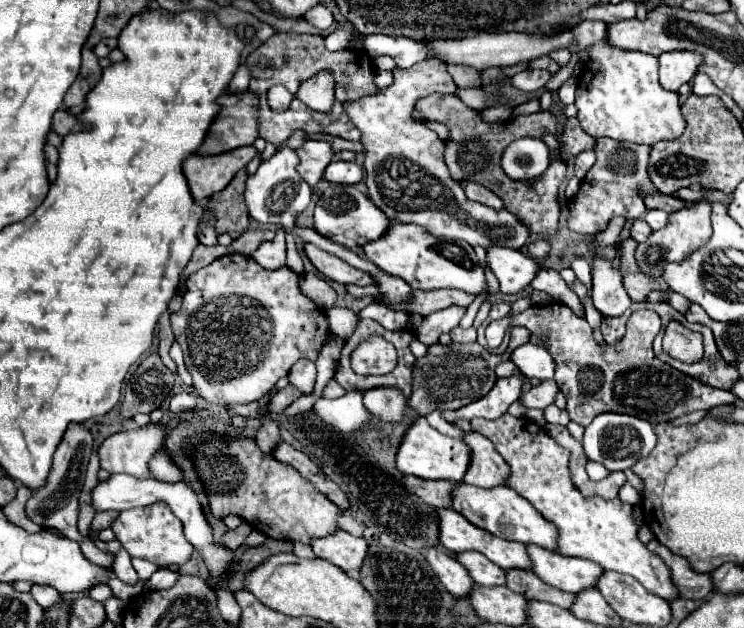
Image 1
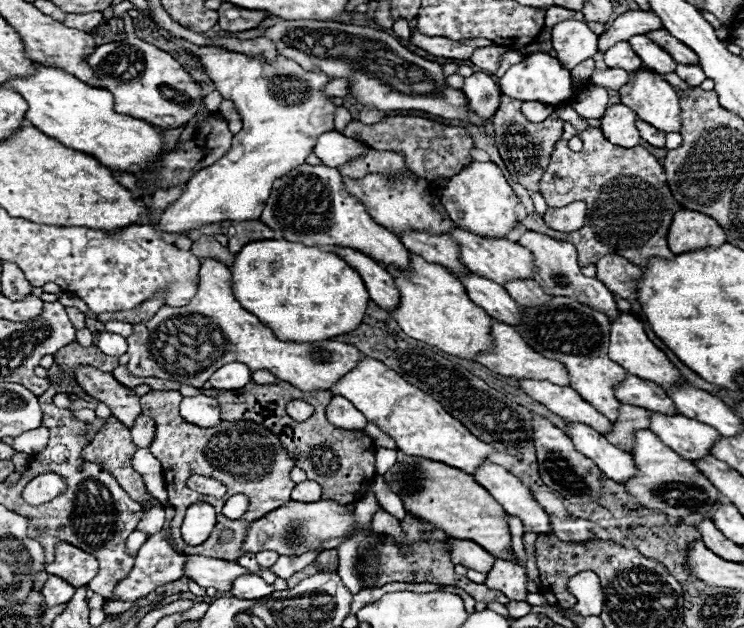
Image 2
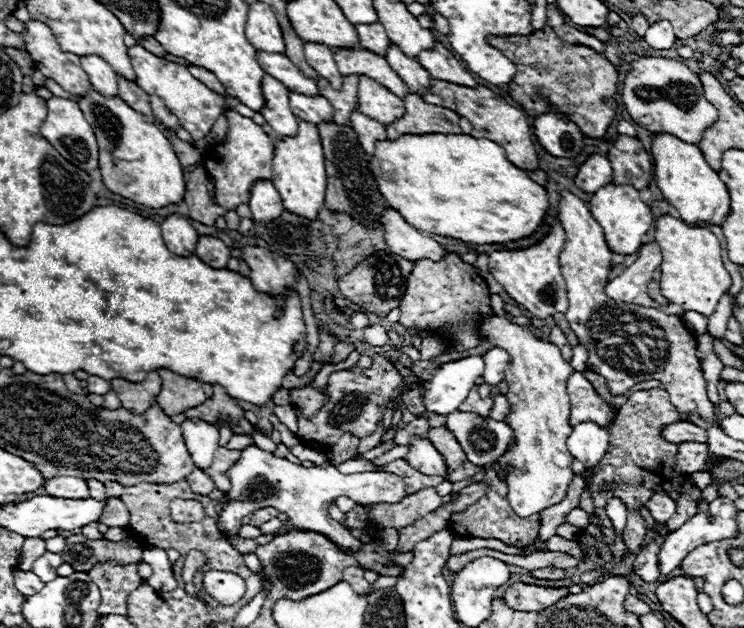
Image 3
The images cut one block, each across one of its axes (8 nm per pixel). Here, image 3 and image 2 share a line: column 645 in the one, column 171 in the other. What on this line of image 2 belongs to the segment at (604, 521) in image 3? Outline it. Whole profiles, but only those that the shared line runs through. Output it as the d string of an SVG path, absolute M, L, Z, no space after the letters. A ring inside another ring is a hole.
M152 390L140 398L142 414L150 416L156 422L156 432L154 432L154 440L150 444L150 452L162 462L166 490L168 490L168 502L176 510L174 518L170 522L170 536L174 540L174 546L184 554L188 552L188 554L236 562L240 558L246 528L252 524L252 520L260 520L262 516L266 516L266 512L272 512L274 508L280 508L282 504L290 502L290 492L294 488L294 482L290 480L290 470L294 468L294 462L288 456L288 452L282 448L280 440L270 430L262 428L260 424L244 422L244 420L222 422L220 426L214 426L214 428L198 428L194 424L186 424L186 420L182 420L178 416L180 400L182 400L182 394L178 390ZM192 474L220 480L226 486L224 498L206 496L186 488L186 480ZM234 494L246 494L250 498L250 508L242 516L242 520L230 520L222 514L224 502ZM198 500L204 500L216 508L216 526L206 542L202 542L198 546L190 546L182 540L180 526L182 526L188 506ZM222 528L234 530L232 542L218 544L218 530L222 530Z

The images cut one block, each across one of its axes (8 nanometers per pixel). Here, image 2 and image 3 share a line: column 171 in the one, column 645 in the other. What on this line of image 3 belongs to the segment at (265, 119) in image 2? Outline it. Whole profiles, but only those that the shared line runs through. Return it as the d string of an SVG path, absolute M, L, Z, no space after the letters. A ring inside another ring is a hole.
M658 20L656 24L650 24L648 32L644 34L644 40L652 46L652 48L672 48L676 44L676 36L672 32L672 24L668 20ZM608 184L590 196L588 208L592 210L594 220L602 226L610 252L622 254L622 256L630 256L642 246L642 236L652 228L652 222L654 222L650 208L640 200L638 190L632 186Z

